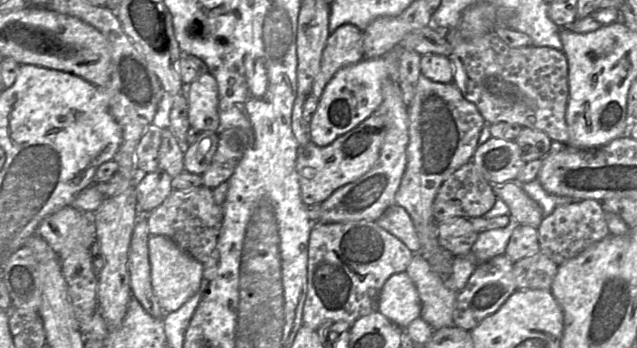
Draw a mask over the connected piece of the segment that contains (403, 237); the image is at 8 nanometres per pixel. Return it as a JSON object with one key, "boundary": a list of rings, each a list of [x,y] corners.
{"boundary":[[[391,205],[376,222],[381,228],[403,242],[413,253],[420,252],[419,237],[409,214],[403,207]]]}

